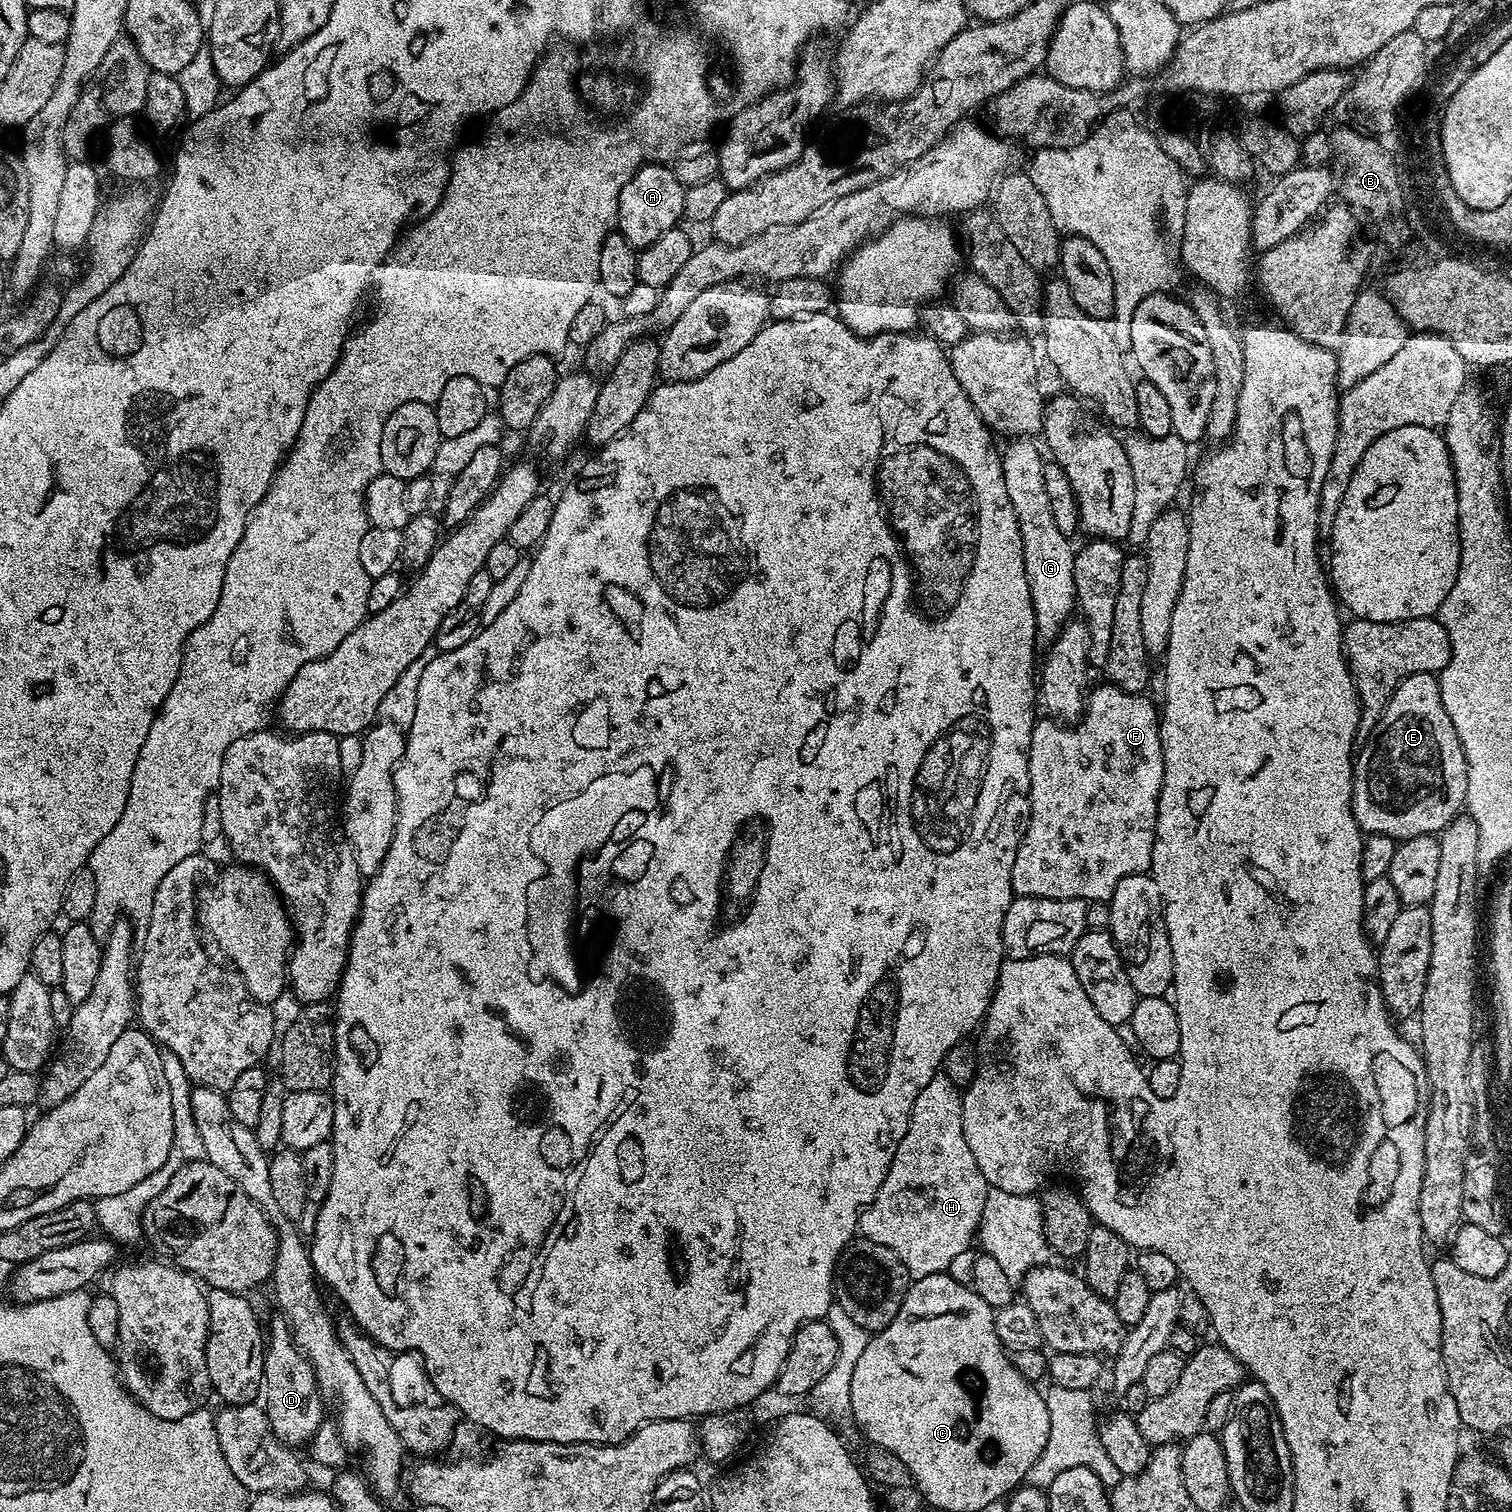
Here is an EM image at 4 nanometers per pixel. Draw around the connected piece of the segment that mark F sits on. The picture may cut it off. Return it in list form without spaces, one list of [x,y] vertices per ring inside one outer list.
[[[1101,682],[1093,687],[1086,697],[1084,714],[1071,726],[1055,718],[1037,719],[1030,738],[1028,769],[1030,770],[1030,818],[1018,854],[1014,858],[1012,891],[1016,896],[1037,896],[1038,898],[1062,898],[1063,900],[1106,900],[1111,901],[1118,882],[1127,876],[1147,873],[1152,867],[1152,851],[1156,841],[1156,815],[1158,798],[1164,781],[1164,755],[1160,737],[1161,713],[1147,700],[1147,695],[1127,692],[1117,684]]]

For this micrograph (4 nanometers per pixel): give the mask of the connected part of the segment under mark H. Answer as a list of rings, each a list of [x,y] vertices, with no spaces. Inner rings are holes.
[[[938,1074],[926,1082],[922,1094],[918,1094],[914,1102],[908,1129],[902,1142],[898,1142],[894,1162],[890,1162],[886,1178],[882,1186],[878,1186],[878,1194],[860,1214],[859,1235],[870,1242],[878,1242],[878,1246],[886,1246],[886,1250],[894,1250],[894,1254],[902,1258],[902,1266],[906,1266],[912,1280],[947,1272],[950,1262],[954,1262],[958,1254],[969,1251],[977,1239],[989,1187],[982,1170],[978,1170],[978,1162],[974,1162],[974,1153],[962,1130],[961,1089],[949,1076]]]

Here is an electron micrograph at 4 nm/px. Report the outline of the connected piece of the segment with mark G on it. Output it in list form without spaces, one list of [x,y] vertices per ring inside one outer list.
[[[1012,438],[1002,448],[1002,478],[1006,478],[1006,495],[1010,498],[1010,506],[1014,506],[1014,514],[1018,518],[1018,530],[1022,534],[1022,554],[1026,562],[1026,582],[1030,582],[1030,598],[1034,602],[1034,622],[1036,638],[1041,645],[1047,646],[1055,640],[1064,625],[1073,619],[1077,611],[1076,591],[1074,590],[1074,544],[1069,537],[1058,530],[1054,523],[1054,514],[1050,510],[1050,498],[1046,498],[1046,485],[1042,479],[1045,457],[1040,457],[1041,445],[1035,444],[1032,438]]]

